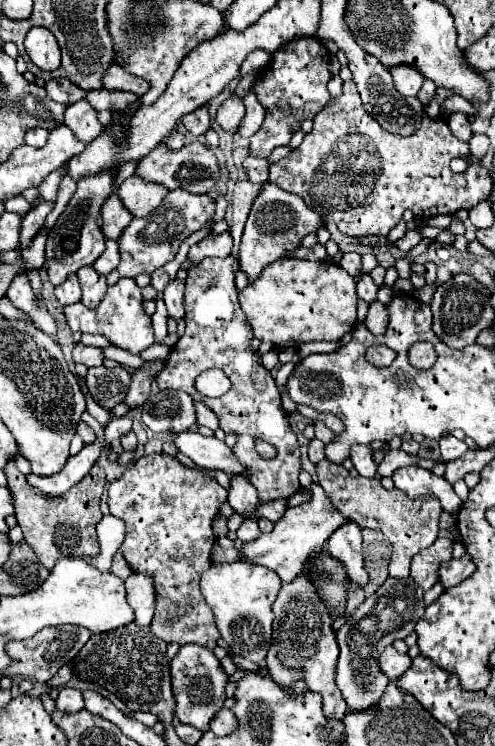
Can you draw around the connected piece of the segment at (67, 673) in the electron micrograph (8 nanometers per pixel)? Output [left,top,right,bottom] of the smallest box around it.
[48,664,74,686]

